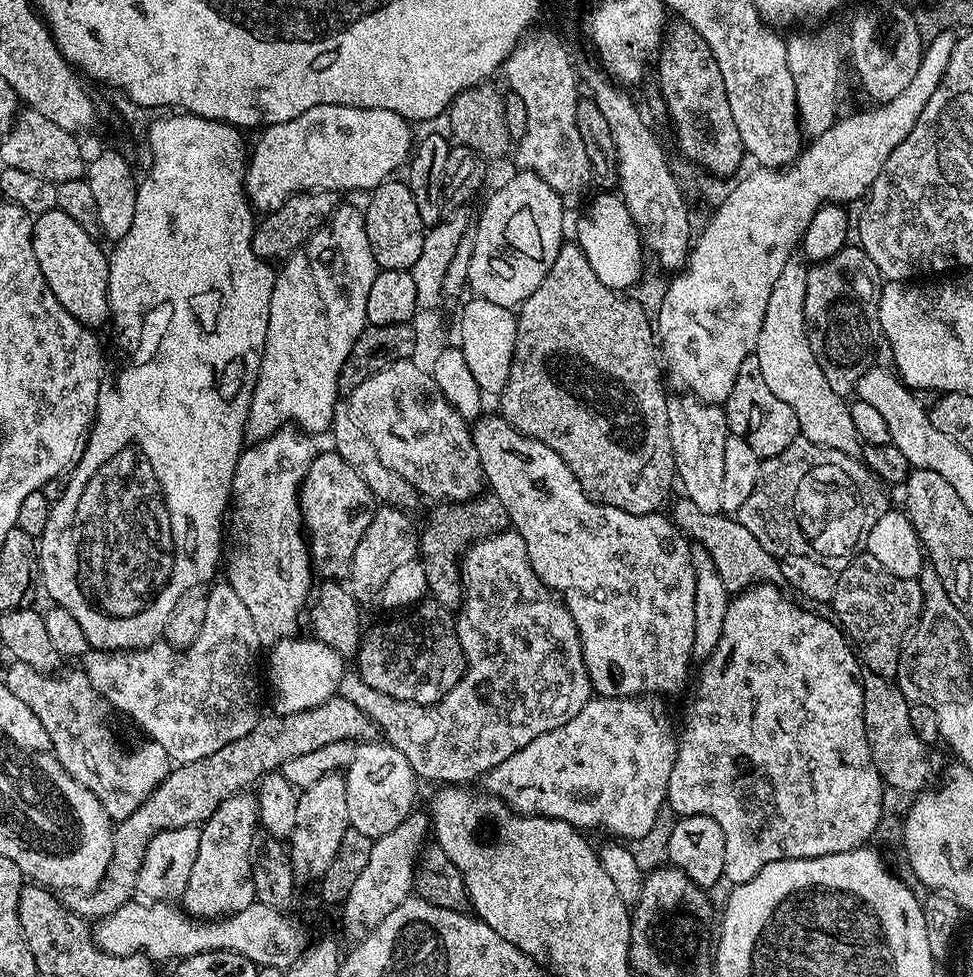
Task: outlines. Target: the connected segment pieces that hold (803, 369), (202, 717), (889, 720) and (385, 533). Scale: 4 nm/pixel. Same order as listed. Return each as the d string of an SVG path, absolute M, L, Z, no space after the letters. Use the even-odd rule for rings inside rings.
M790 259L786 266L782 266L782 274L770 290L754 354L758 358L758 367L762 369L762 378L766 378L766 386L770 386L770 391L777 398L782 398L782 402L786 402L790 410L794 410L800 436L815 444L825 444L827 448L844 452L848 456L856 456L861 451L862 441L854 430L848 404L845 397L830 390L830 382L826 382L826 374L822 374L822 366L818 366L814 350L808 341L804 303L809 265L799 259Z
M227 582L215 584L206 592L206 622L189 648L180 651L167 642L157 642L131 650L88 650L82 657L82 671L99 696L115 711L117 708L125 712L145 732L145 737L158 742L177 765L214 754L222 746L250 733L258 719L256 667L262 664L262 645L246 602L234 594Z
M887 676L863 677L864 685L864 729L874 758L874 766L880 772L889 789L916 794L925 787L928 780L929 749L910 730L910 710L908 699L895 682Z
M381 505L372 516L366 534L354 550L351 570L347 575L349 592L360 604L370 601L373 603L379 597L391 572L417 557L419 533L417 525L414 526L409 516L405 509L389 505Z

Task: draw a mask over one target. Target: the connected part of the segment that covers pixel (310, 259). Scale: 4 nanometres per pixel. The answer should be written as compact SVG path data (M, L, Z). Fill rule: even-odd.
M341 203L332 217L297 252L283 261L282 267L270 298L266 346L248 411L246 436L252 442L264 440L285 426L295 426L308 434L327 433L331 429L332 415L338 403L338 374L342 374L342 366L346 358L350 358L354 342L358 342L369 325L366 298L378 271L370 250L370 238L366 238L363 211L352 204Z

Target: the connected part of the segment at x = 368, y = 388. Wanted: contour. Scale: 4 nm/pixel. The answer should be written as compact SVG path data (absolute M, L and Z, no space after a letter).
M412 359L394 362L386 366L386 370L378 370L378 374L366 378L358 390L350 393L346 403L352 411L352 419L365 432L382 464L400 475L421 497L429 496L432 502L459 502L481 495L486 481L478 450L474 450L469 421L446 402L432 374L419 371Z

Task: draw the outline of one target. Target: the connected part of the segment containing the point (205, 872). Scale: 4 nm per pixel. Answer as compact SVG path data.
M245 790L226 798L214 810L200 828L198 858L194 858L194 867L190 870L190 882L186 882L186 890L182 897L183 911L193 918L214 920L221 916L232 916L238 910L246 910L246 906L257 903L254 878L252 877L252 857L254 855L252 835L255 832L258 832L258 817L256 814L256 797L251 791Z

